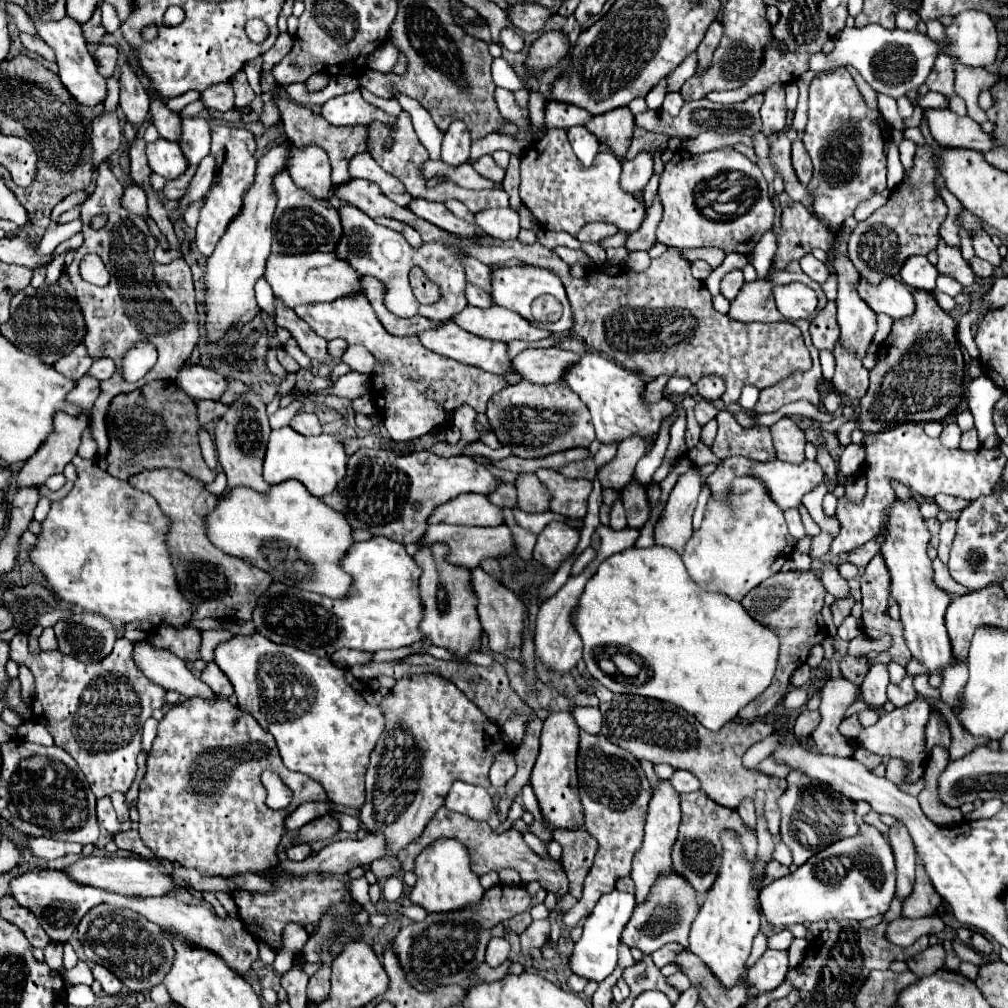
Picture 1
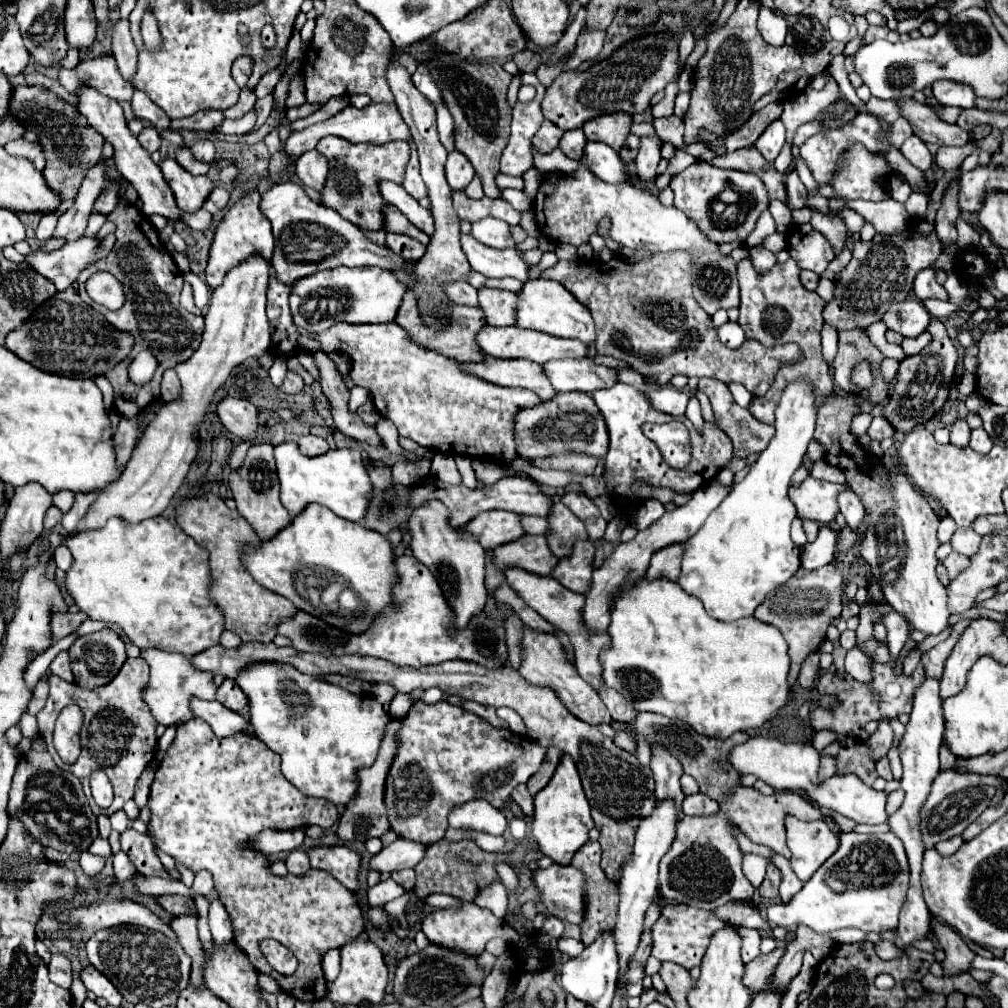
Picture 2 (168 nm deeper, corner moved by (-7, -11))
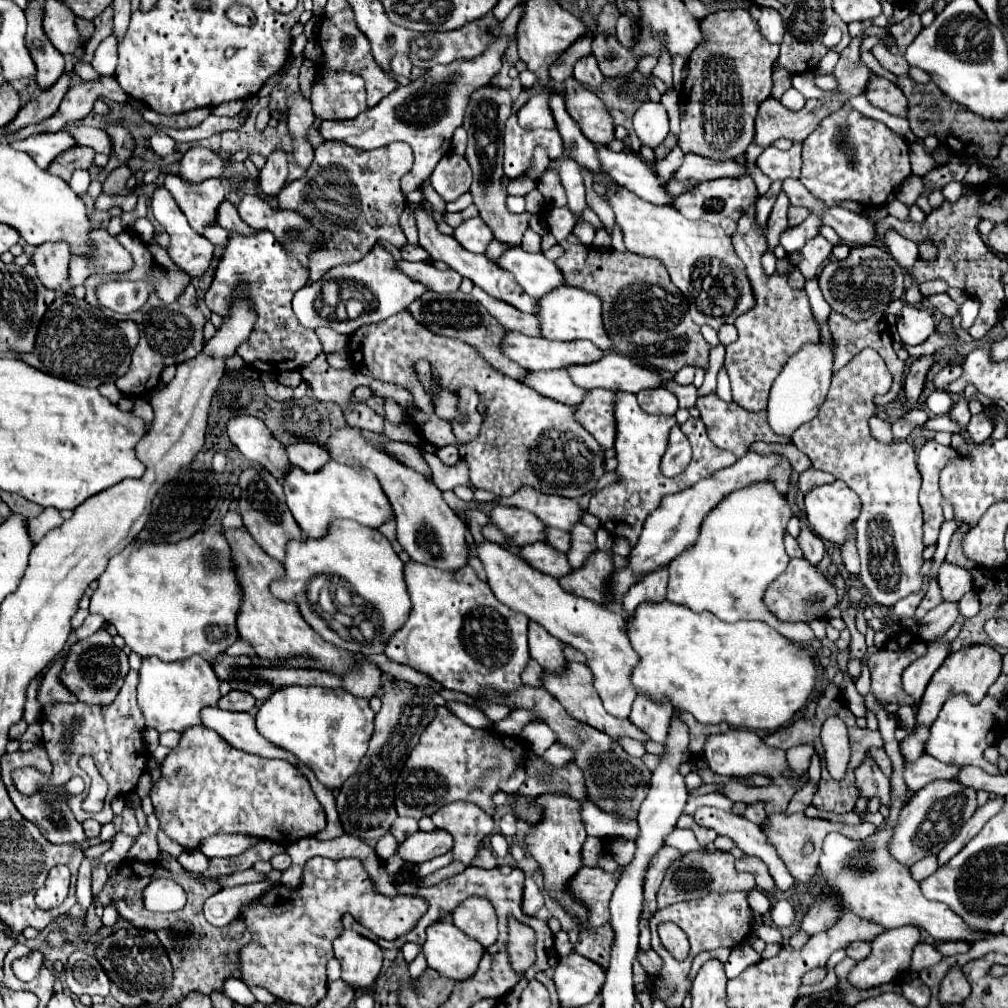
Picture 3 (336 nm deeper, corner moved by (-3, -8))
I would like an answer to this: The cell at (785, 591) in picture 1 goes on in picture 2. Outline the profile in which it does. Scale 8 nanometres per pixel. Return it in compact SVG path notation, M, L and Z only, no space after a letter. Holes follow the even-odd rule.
M827 564L817 570L807 570L801 566L781 588L767 594L767 600L755 610L755 618L775 626L789 644L789 656L791 656L789 682L791 684L799 676L801 662L813 650L817 650L819 644L825 640L825 630L841 614L841 608L843 608L843 576L837 566Z

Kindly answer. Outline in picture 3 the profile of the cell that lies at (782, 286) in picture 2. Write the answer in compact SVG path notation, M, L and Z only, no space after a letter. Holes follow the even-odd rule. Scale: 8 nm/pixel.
M755 207L747 211L743 219L739 219L739 227L733 235L733 245L735 253L745 263L745 271L755 295L755 305L735 319L739 337L735 343L727 345L723 367L731 377L735 403L747 411L757 413L767 407L769 389L789 357L807 343L819 343L819 327L813 321L807 293L791 289L787 283L787 273L765 275L760 258L768 245L762 229L755 225Z

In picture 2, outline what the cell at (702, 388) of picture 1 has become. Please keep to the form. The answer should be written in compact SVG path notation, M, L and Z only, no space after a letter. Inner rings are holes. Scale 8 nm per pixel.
M701 378L699 380L699 392L705 392L709 396L709 402L711 402L711 408L713 408L713 414L715 414L715 422L717 426L727 432L727 436L731 438L733 442L733 456L737 458L747 458L749 454L753 452L763 452L767 448L767 442L773 438L775 434L775 428L771 424L763 424L759 422L757 418L751 416L749 410L741 408L735 404L735 400L731 398L731 392L727 388L727 384L715 380L715 378Z

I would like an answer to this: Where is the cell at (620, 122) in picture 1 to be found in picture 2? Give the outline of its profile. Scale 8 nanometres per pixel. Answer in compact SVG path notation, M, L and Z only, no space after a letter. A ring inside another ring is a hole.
M619 112L619 114L603 114L599 118L593 118L581 130L585 132L587 140L605 142L611 148L621 150L625 138L629 136L629 128L631 128L631 116Z

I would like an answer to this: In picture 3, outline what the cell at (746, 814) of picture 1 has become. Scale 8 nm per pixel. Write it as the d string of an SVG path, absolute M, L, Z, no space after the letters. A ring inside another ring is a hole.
M751 889L751 891L747 891L747 897L749 897L751 909L755 909L755 911L759 911L759 913L767 913L767 911L769 911L771 901L769 901L769 897L767 897L765 893L761 893L761 891L757 891L757 889Z

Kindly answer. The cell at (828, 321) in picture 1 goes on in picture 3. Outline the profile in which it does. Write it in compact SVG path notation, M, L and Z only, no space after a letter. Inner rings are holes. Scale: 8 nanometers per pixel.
M859 245L851 249L847 259L831 261L825 265L825 269L819 275L819 287L833 311L853 321L861 321L869 319L875 313L883 313L889 307L889 303L901 299L905 293L903 279L905 271L891 257L891 253L873 245Z

